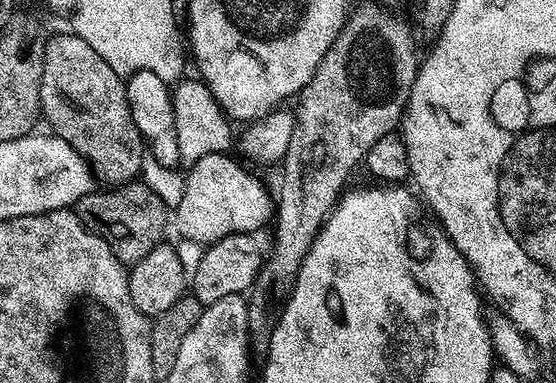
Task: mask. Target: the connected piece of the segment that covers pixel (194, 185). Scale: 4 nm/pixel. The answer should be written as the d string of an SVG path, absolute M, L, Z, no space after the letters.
M224 152L207 154L188 168L188 175L182 182L182 197L173 209L173 225L177 227L182 239L197 241L204 247L215 243L229 233L254 234L257 229L274 218L275 203L262 183Z

